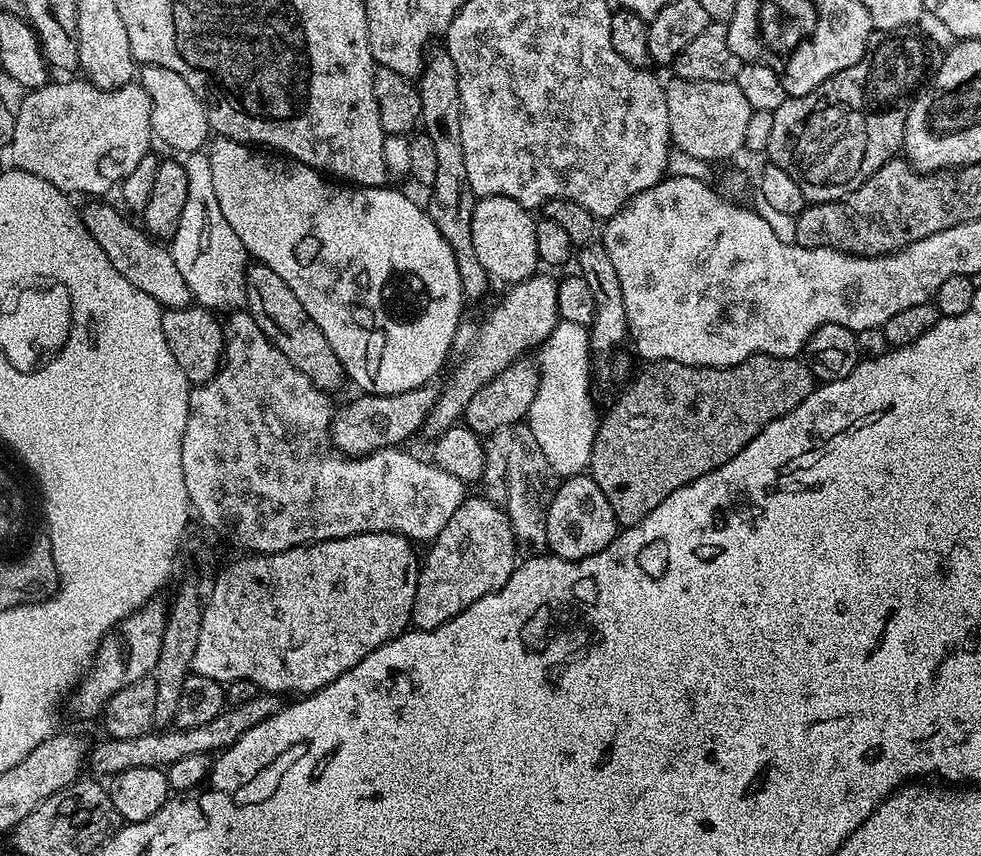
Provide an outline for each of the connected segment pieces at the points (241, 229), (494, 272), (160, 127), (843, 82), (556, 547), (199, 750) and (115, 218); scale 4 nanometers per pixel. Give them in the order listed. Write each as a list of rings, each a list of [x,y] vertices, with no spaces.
[[[216,138],[211,141],[210,171],[214,173],[214,190],[218,193],[218,206],[222,206],[222,214],[226,222],[230,222],[230,230],[238,234],[242,246],[247,250],[253,261],[270,266],[290,290],[302,302],[306,314],[320,327],[326,342],[338,354],[340,364],[344,367],[349,381],[360,387],[359,391],[374,396],[403,396],[405,392],[414,392],[425,387],[427,380],[432,380],[440,372],[440,367],[448,360],[448,351],[456,340],[456,331],[460,328],[460,319],[464,316],[466,297],[462,284],[462,274],[458,270],[458,262],[450,242],[442,236],[431,215],[424,212],[404,192],[399,192],[393,186],[382,188],[362,188],[349,186],[344,182],[337,182],[317,169],[300,164],[297,160],[285,158],[280,154],[269,154],[264,150],[257,150],[251,144],[240,144],[236,140]]]
[[[479,197],[474,206],[474,218],[470,222],[470,234],[474,242],[474,254],[478,254],[478,262],[482,262],[493,281],[501,280],[504,286],[511,286],[537,275],[541,263],[536,220],[533,213],[514,202],[514,198]]]
[[[146,64],[139,69],[138,82],[150,98],[150,126],[153,137],[159,143],[161,140],[166,147],[181,154],[199,152],[209,143],[208,111],[204,109],[204,101],[190,90],[182,74],[166,70],[166,66]]]
[[[908,34],[885,35],[883,37],[884,41],[877,48],[876,45],[869,47],[868,51],[864,53],[864,57],[857,64],[842,70],[838,74],[834,74],[826,82],[819,84],[810,94],[805,96],[788,96],[782,102],[782,106],[778,106],[778,110],[772,113],[774,130],[770,133],[770,146],[766,153],[767,159],[771,163],[777,164],[782,170],[786,170],[786,174],[790,174],[790,178],[794,178],[794,182],[798,182],[805,201],[821,204],[827,200],[840,200],[844,196],[849,196],[851,192],[858,190],[864,185],[886,161],[893,159],[903,149],[906,118],[912,109],[912,102],[916,99],[921,89],[935,76],[938,67],[938,52],[936,56],[935,50],[922,37],[904,35]]]
[[[581,474],[570,476],[559,481],[555,489],[552,501],[549,502],[546,518],[546,538],[548,539],[546,548],[551,555],[560,556],[563,560],[581,560],[587,556],[593,556],[602,551],[618,535],[618,521],[606,494],[594,482],[591,475]]]
[[[257,694],[250,698],[250,702],[232,704],[225,707],[218,718],[206,722],[206,726],[194,726],[193,728],[177,728],[175,726],[167,730],[149,730],[143,732],[138,738],[104,738],[101,744],[91,745],[90,755],[86,764],[89,769],[93,768],[95,775],[100,778],[111,778],[117,776],[122,770],[134,770],[138,766],[147,768],[167,769],[178,758],[187,758],[189,754],[219,754],[224,749],[234,746],[246,730],[258,726],[258,722],[266,722],[266,718],[275,716],[282,707],[282,700],[276,694]]]
[[[92,198],[88,205],[82,208],[80,220],[86,226],[86,230],[102,246],[106,258],[110,258],[110,266],[130,282],[138,290],[150,294],[159,302],[161,308],[187,308],[193,303],[192,291],[186,284],[186,278],[182,278],[182,270],[178,270],[176,257],[167,247],[164,248],[159,239],[153,238],[144,231],[139,223],[131,224],[124,220],[124,216],[112,204],[103,204],[100,198]]]

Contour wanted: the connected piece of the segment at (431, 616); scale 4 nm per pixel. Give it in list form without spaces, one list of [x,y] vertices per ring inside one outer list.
[[[484,494],[464,499],[431,548],[432,553],[422,562],[412,607],[411,623],[420,630],[442,626],[478,602],[478,598],[506,586],[518,567],[518,543],[511,519],[501,505]]]

